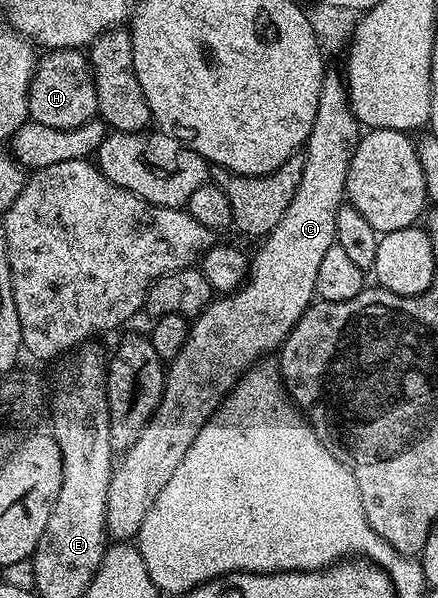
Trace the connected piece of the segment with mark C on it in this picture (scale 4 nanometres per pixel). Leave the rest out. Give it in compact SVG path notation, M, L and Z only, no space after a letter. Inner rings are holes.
M331 73L324 74L323 84L321 85L321 101L317 101L317 117L313 117L313 129L309 133L305 150L302 152L305 157L305 173L301 173L301 181L297 185L297 193L293 193L293 201L289 205L289 209L285 209L285 217L281 217L281 221L277 221L277 225L262 240L263 243L259 247L256 255L252 254L249 259L249 270L247 277L243 281L243 286L234 293L224 294L222 297L212 298L211 303L205 308L200 315L194 316L193 322L190 324L187 340L185 345L177 353L175 359L170 360L169 366L165 371L163 381L163 396L157 405L157 409L153 413L153 417L145 425L145 429L141 429L141 433L137 437L137 441L133 441L133 445L122 456L123 459L114 464L111 480L109 481L109 497L107 498L107 533L112 540L115 541L131 541L134 540L136 533L141 529L141 521L145 521L145 513L149 513L149 508L153 506L153 501L157 501L157 493L161 493L161 488L169 482L169 477L173 477L173 472L177 470L177 465L181 465L181 457L185 457L185 452L189 449L189 445L193 445L193 437L197 437L197 433L201 433L201 429L205 425L205 421L209 421L209 417L213 417L213 413L223 404L223 400L227 398L227 394L239 384L239 378L250 371L252 367L260 362L262 355L278 352L279 348L287 339L287 334L295 328L297 321L305 313L305 309L311 306L316 298L315 286L317 285L317 272L321 266L321 260L324 259L325 253L329 253L331 247L336 246L335 234L337 233L337 213L340 207L344 206L345 196L347 193L347 178L349 177L349 161L353 161L353 153L355 146L361 138L361 124L355 118L355 114L351 112L351 102L347 100L347 85L342 78L339 79Z

